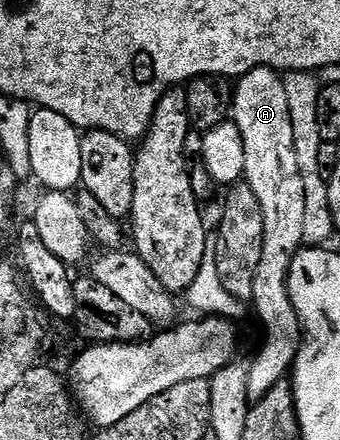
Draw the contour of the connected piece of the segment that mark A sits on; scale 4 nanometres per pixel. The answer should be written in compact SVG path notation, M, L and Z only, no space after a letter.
M257 67L241 76L232 91L232 122L237 125L244 141L244 183L251 187L252 193L259 199L263 211L264 233L263 252L259 268L256 269L252 306L260 322L266 326L266 340L258 347L254 360L249 360L247 373L247 397L257 401L272 389L272 385L283 382L294 366L300 346L300 328L298 314L290 303L290 294L286 292L286 275L290 272L292 261L303 246L304 237L304 181L294 148L292 137L292 117L288 117L288 93L284 93L283 76L268 67Z

